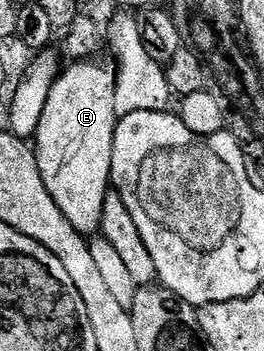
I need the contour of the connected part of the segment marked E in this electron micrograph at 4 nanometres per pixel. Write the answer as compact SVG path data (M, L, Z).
M101 61L74 62L66 65L66 70L64 67L58 73L51 88L51 96L47 96L47 105L43 107L43 120L39 120L39 128L35 135L39 172L43 176L47 192L51 194L51 200L55 200L59 212L67 216L71 228L86 236L96 235L100 231L103 200L111 192L113 137L119 117L115 112L117 67L108 61L107 63Z

